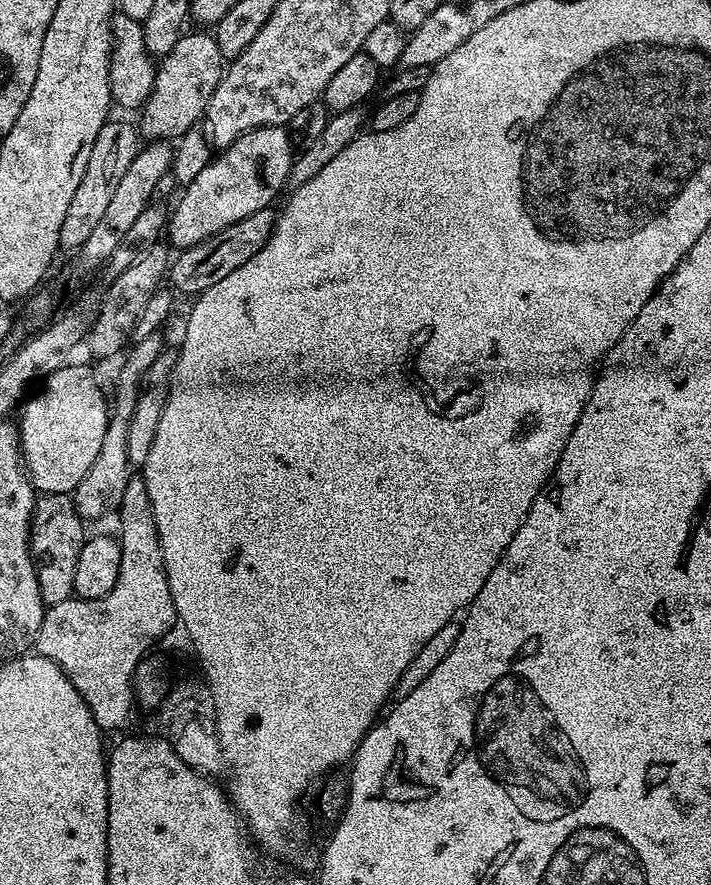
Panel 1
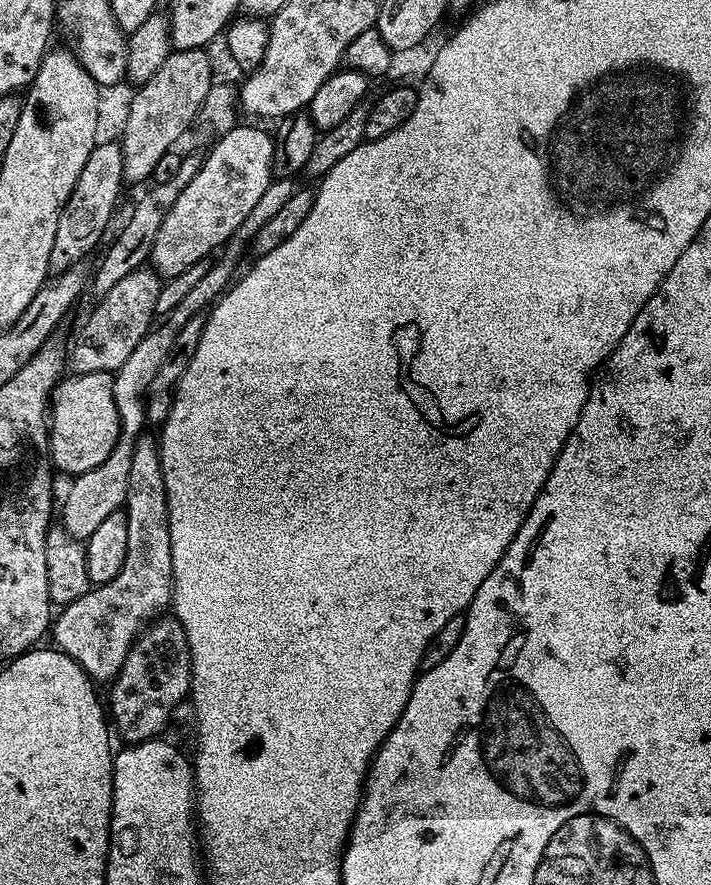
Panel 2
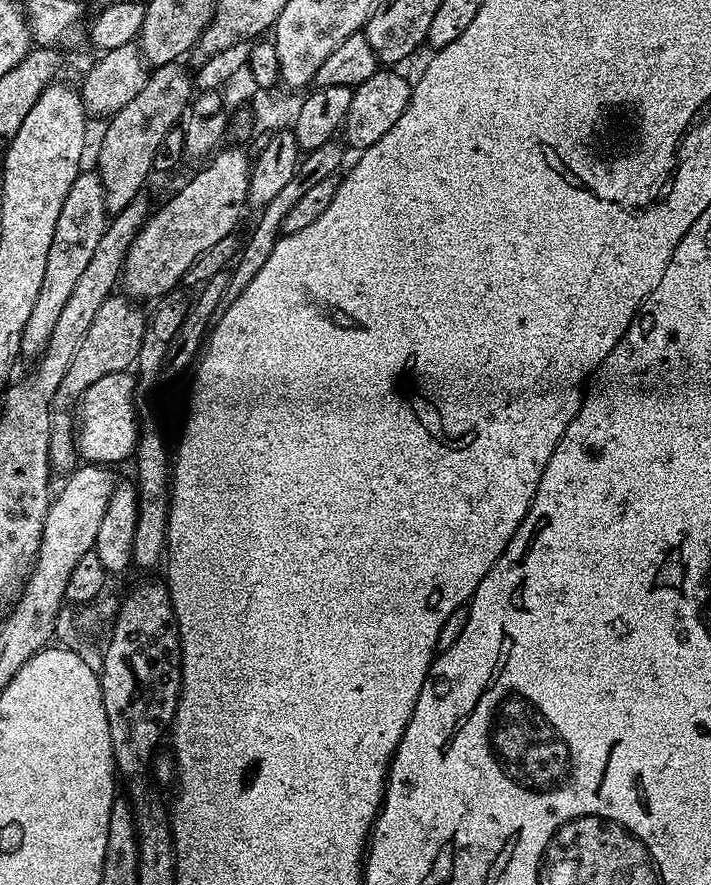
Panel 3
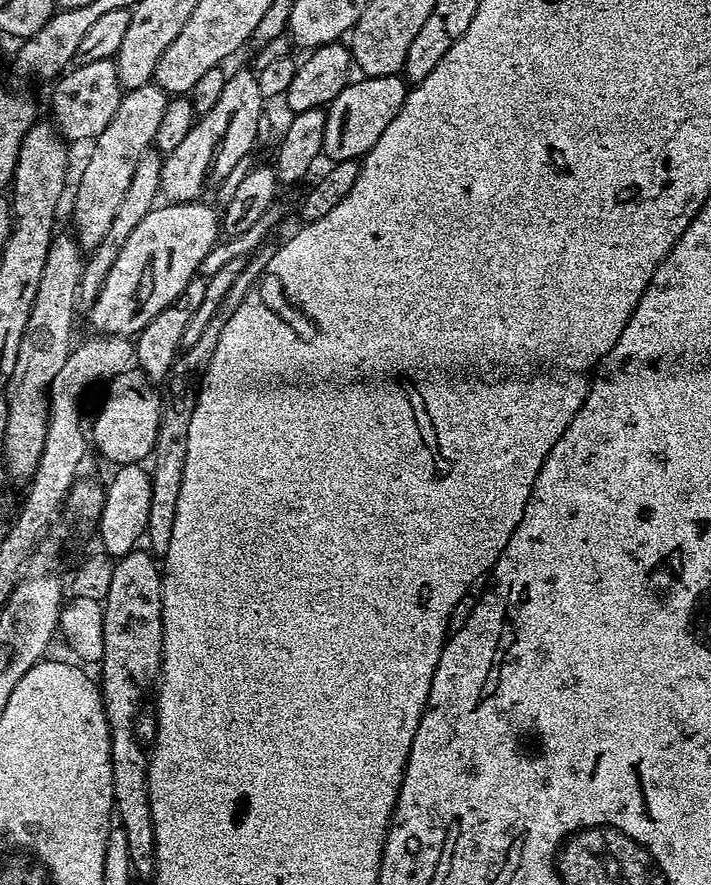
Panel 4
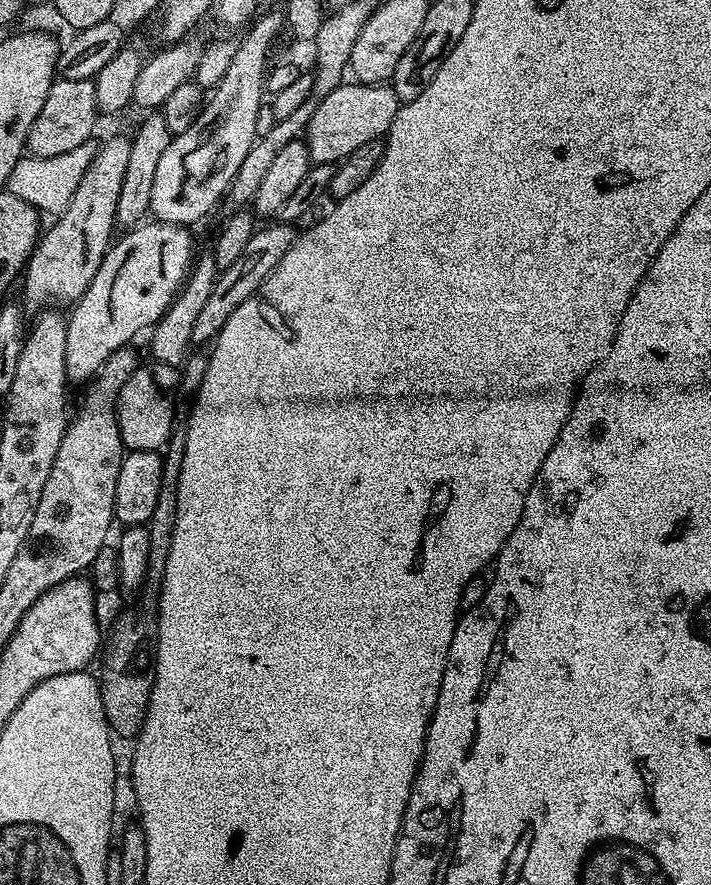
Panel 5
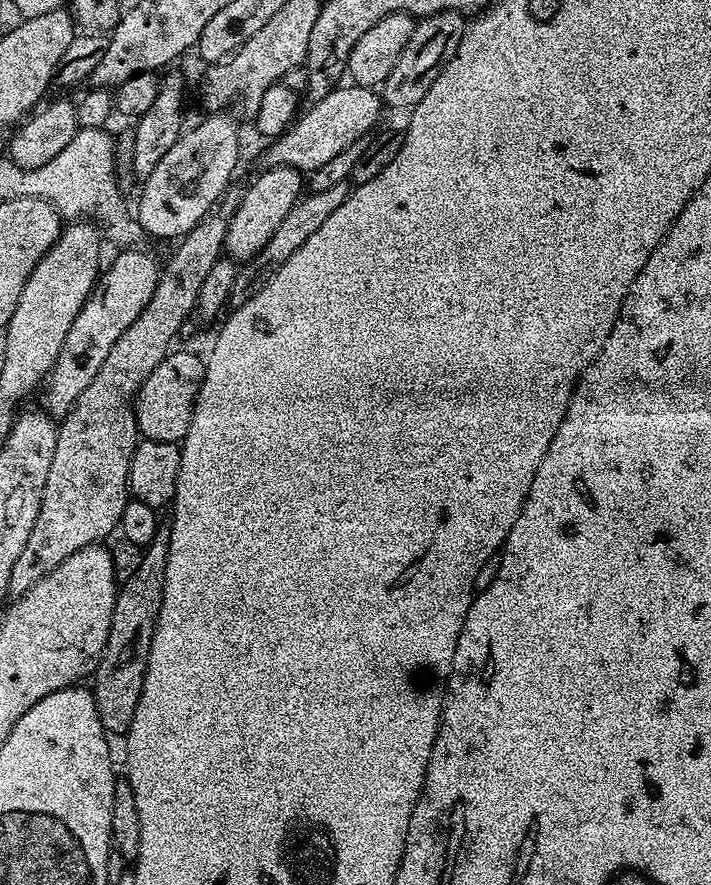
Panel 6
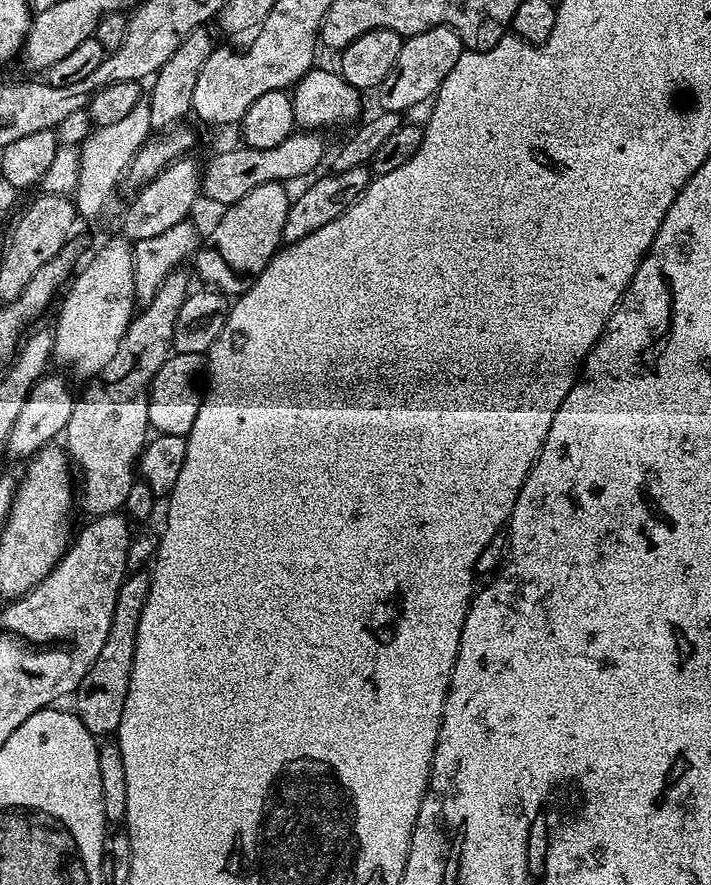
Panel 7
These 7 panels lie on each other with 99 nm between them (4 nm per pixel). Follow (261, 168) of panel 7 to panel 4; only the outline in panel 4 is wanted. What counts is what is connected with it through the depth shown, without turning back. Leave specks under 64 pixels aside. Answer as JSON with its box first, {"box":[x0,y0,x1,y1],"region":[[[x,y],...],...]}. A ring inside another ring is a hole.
{"box":[323,75,409,161],"region":[[[403,75],[364,76],[359,79],[349,82],[338,94],[338,98],[327,105],[324,114],[326,134],[323,155],[329,156],[329,161],[359,161],[367,157],[368,151],[376,147],[386,126],[394,122],[398,110],[402,110],[402,102],[408,97],[409,85]]]}

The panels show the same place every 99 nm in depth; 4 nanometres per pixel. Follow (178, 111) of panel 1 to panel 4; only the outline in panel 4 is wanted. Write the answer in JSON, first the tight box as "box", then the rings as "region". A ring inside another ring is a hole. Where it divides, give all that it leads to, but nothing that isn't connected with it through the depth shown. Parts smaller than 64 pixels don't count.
{"box":[72,82,169,249],"region":[[[154,82],[127,89],[121,95],[118,110],[114,110],[114,118],[110,118],[110,126],[106,126],[106,130],[96,136],[91,145],[92,153],[89,154],[88,161],[80,172],[80,181],[76,184],[76,197],[72,200],[72,224],[76,227],[74,235],[81,249],[96,248],[98,242],[106,238],[106,230],[110,230],[110,222],[114,222],[114,214],[118,214],[118,205],[122,203],[122,198],[126,198],[130,178],[134,178],[134,170],[138,170],[138,160],[142,158],[142,154],[146,154],[148,148],[153,147],[158,134],[158,122],[166,111],[169,99],[169,93],[162,91]]]}

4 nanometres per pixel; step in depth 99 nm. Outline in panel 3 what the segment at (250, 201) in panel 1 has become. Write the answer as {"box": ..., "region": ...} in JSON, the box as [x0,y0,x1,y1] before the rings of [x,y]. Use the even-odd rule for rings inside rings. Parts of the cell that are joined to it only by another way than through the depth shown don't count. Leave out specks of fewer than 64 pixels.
{"box":[122,146,252,302],"region":[[[224,146],[204,166],[193,180],[186,181],[157,212],[155,209],[148,216],[134,238],[122,273],[122,288],[129,297],[140,302],[159,301],[183,281],[186,270],[190,270],[202,250],[210,250],[214,242],[237,231],[240,211],[248,204],[252,160],[243,147]]]}

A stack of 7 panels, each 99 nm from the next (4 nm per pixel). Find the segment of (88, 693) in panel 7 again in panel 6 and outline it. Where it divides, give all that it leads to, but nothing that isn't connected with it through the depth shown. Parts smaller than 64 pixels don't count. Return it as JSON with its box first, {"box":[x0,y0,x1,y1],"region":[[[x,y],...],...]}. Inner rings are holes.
{"box":[90,522,169,737],"region":[[[164,522],[157,523],[154,538],[142,551],[142,562],[138,562],[138,570],[134,570],[134,575],[123,580],[116,590],[114,614],[110,618],[110,634],[106,638],[104,653],[100,655],[100,665],[96,668],[90,684],[98,718],[105,733],[113,737],[123,737],[134,722],[134,710],[138,706],[138,698],[144,685],[150,642],[154,638],[156,619],[162,610],[169,546],[169,525]]]}

